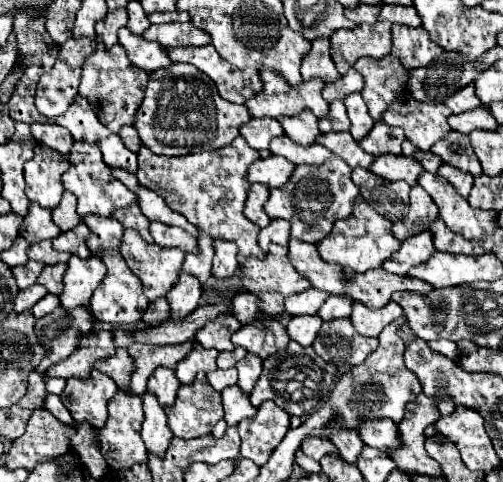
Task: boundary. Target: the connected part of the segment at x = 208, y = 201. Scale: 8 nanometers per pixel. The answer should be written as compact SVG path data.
M237 137L229 145L217 149L217 151L205 151L205 153L191 153L183 157L161 157L155 153L149 153L145 145L141 145L137 153L137 179L141 185L145 185L145 177L155 177L155 181L147 183L151 191L159 193L165 203L181 213L187 221L197 225L201 231L209 233L209 237L217 239L231 239L239 247L237 261L247 261L249 257L265 257L265 253L257 245L257 233L259 227L253 225L245 215L245 197L249 193L249 165L257 161L259 151L249 149L249 145Z

